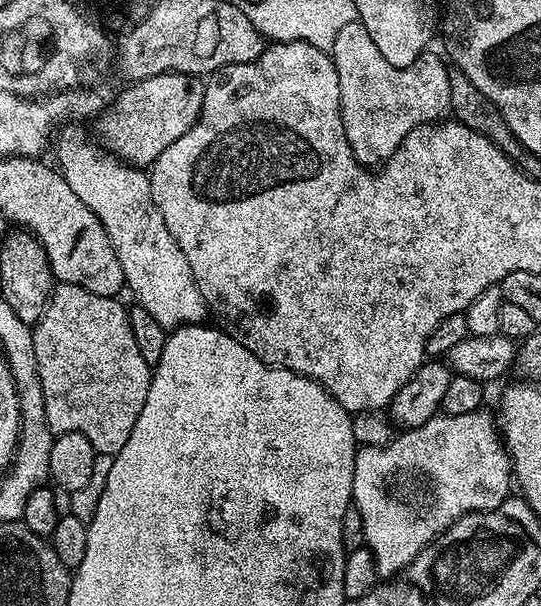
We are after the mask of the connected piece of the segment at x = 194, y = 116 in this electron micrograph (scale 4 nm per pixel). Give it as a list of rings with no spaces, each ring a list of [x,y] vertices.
[[[160,74],[133,82],[125,91],[116,95],[115,101],[96,119],[96,137],[106,150],[112,150],[130,166],[152,167],[153,161],[183,132],[187,132],[199,120],[206,83],[196,74]]]

